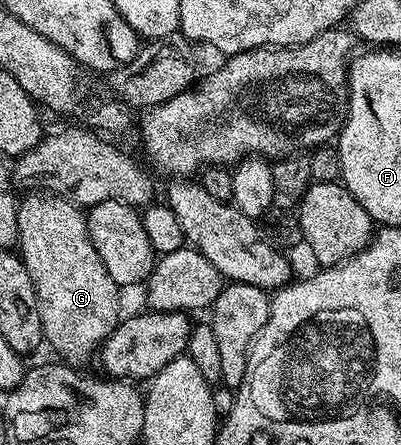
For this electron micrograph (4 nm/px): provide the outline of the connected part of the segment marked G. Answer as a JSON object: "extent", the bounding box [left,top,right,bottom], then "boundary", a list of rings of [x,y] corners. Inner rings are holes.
{"extent":[16,193,120,367],"boundary":[[[57,193],[27,194],[18,202],[16,249],[36,291],[42,335],[45,344],[51,345],[63,362],[82,367],[93,353],[95,356],[101,350],[102,341],[118,326],[120,287],[108,275],[108,267],[100,263],[96,247],[92,247],[86,213]]]}

